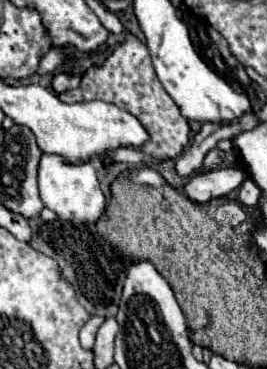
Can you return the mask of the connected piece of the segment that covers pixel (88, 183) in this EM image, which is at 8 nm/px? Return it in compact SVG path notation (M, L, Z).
M43 153L39 161L39 191L45 207L49 207L61 219L71 221L75 225L95 223L105 211L105 195L99 189L97 173L91 161L83 161L81 165L69 165L65 157Z

